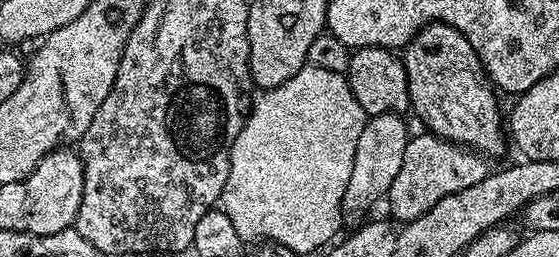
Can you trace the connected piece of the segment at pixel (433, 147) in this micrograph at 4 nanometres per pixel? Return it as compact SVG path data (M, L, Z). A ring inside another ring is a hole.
M422 132L422 135L411 137L404 148L404 164L400 164L400 172L396 180L392 180L388 201L390 201L391 219L399 223L411 222L428 208L440 204L444 196L452 196L464 188L472 188L480 184L488 173L487 159L483 155L465 147L456 146L439 138L436 134Z

